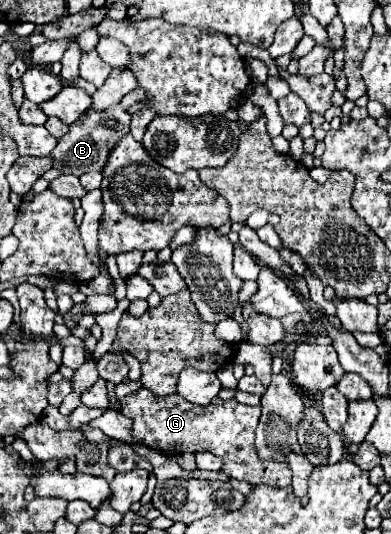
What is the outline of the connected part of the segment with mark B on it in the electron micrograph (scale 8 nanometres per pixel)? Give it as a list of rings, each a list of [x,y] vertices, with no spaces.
[[[112,106],[104,112],[88,110],[80,120],[70,124],[70,132],[62,136],[52,150],[54,168],[58,168],[62,174],[72,176],[82,176],[86,172],[102,172],[108,160],[108,152],[112,152],[112,148],[116,146],[116,140],[122,140],[124,134],[130,132],[130,120],[132,114],[122,106]]]

